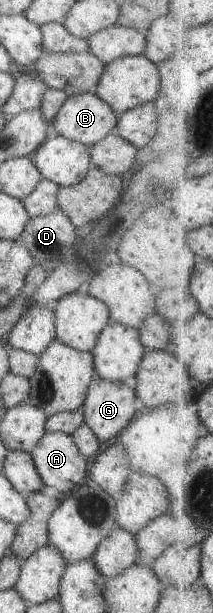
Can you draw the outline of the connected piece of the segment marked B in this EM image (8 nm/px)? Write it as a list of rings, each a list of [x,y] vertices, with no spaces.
[[[95,94],[68,96],[50,121],[50,134],[92,146],[112,133],[117,114]]]

